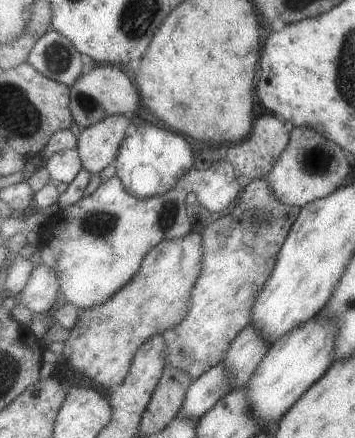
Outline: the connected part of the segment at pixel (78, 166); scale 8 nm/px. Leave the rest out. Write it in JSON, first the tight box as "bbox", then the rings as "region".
{"bbox":[38,147,83,184],"region":[[[77,147],[58,151],[38,164],[46,167],[55,184],[70,184],[83,169]]]}

